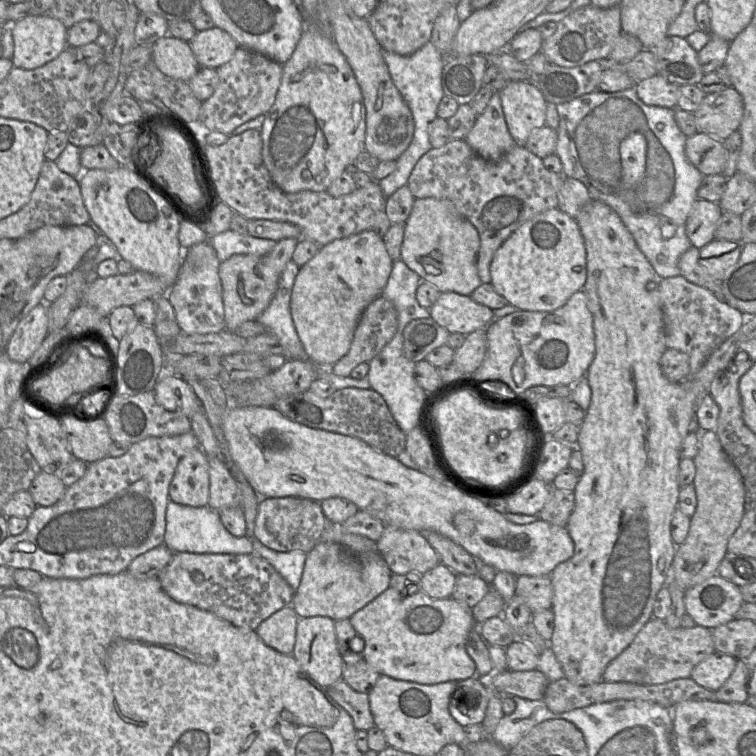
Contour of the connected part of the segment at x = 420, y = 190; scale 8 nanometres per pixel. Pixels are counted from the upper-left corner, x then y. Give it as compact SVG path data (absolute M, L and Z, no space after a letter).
M450 140L426 152L416 163L408 179L415 199L436 198L450 202L454 211L477 230L480 247L477 271L482 283L490 283L490 264L496 250L524 222L558 207L558 191L563 176L548 171L541 158L523 144L514 146L500 161L488 161L477 155L468 143Z

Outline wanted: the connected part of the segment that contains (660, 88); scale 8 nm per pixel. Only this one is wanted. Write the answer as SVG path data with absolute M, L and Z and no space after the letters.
M659 74L635 82L635 87L638 97L647 105L678 108L680 86L668 82Z

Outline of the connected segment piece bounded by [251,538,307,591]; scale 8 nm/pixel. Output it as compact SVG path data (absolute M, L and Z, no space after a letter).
M252 538L254 554L266 560L296 591L300 585L307 553L304 551L278 552L266 547L258 539Z

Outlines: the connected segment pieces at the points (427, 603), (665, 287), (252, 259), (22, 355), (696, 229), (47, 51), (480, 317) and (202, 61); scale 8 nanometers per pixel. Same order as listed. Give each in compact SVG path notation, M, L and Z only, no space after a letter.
M388 587L378 597L355 612L349 620L356 632L364 639L363 659L380 675L423 685L459 682L476 675L476 665L465 649L467 637L476 622L472 609L452 597L433 599L423 591L402 596L397 590Z
M682 275L660 280L661 307L664 316L665 344L689 357L690 375L695 375L708 357L744 324L746 317L708 289L689 282Z
M284 238L265 255L236 254L221 262L219 278L222 286L226 330L234 331L247 321L256 320L271 302L286 264L292 260L298 240Z
M40 303L17 325L6 345L8 357L15 362L28 362L48 333L48 304Z
M695 201L686 222L686 234L692 246L700 249L715 238L723 212L718 202Z
M28 15L10 25L14 42L12 62L16 68L41 67L68 46L68 28L56 18Z
M443 292L429 308L431 318L450 333L468 335L486 327L494 319L489 307L475 302L470 296Z
M216 26L198 31L189 44L200 67L215 69L230 61L239 47L228 32Z

